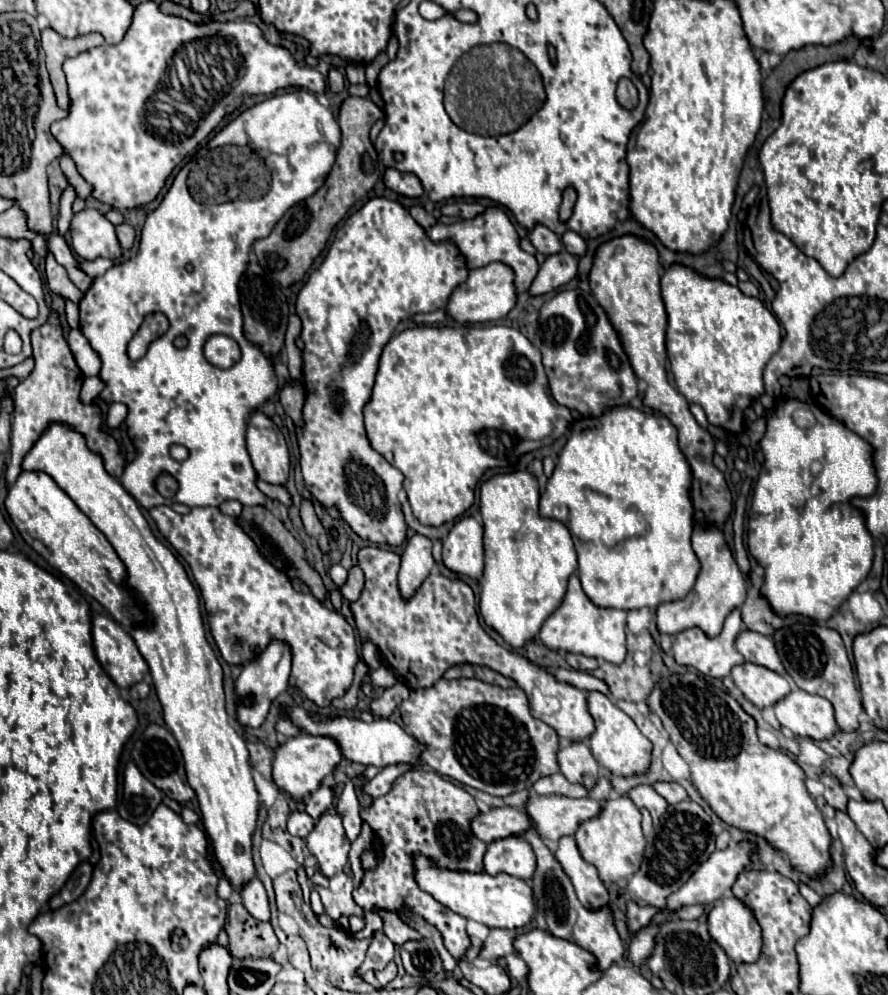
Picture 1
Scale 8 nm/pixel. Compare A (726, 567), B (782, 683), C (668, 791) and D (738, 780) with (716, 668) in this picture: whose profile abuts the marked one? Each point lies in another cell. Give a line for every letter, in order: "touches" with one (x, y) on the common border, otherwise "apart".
A: touches (703, 629)
B: touches (733, 666)
C: apart
D: touches (702, 673)

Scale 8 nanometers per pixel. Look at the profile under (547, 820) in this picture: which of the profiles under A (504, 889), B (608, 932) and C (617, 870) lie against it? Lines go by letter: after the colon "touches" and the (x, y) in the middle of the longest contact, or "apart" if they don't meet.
A: apart
B: touches (539, 836)
C: touches (587, 819)

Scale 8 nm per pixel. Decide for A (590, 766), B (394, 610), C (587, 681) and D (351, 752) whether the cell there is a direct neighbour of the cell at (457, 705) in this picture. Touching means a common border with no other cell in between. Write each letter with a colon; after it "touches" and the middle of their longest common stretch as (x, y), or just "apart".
A: touches (556, 757)
B: touches (535, 716)
C: apart
D: touches (417, 742)

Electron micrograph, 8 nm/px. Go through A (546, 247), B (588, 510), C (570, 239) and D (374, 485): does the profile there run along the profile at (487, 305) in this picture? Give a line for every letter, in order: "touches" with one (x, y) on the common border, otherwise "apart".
A: apart
B: apart
C: apart
D: touches (456, 288)

